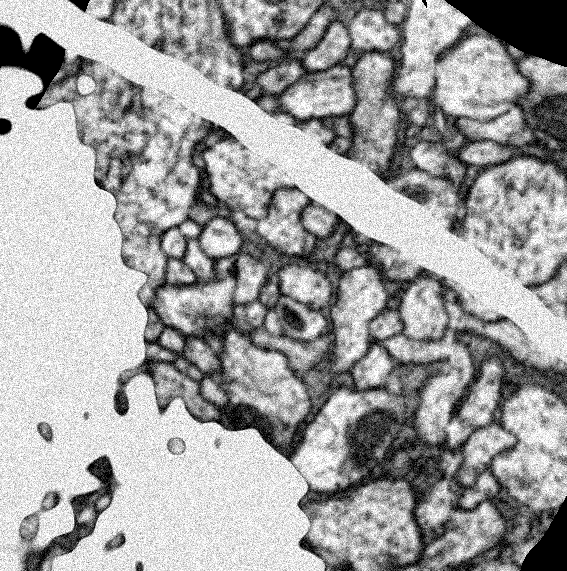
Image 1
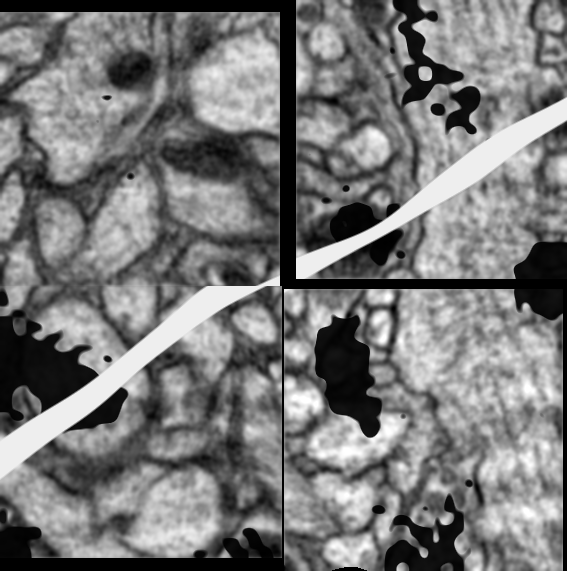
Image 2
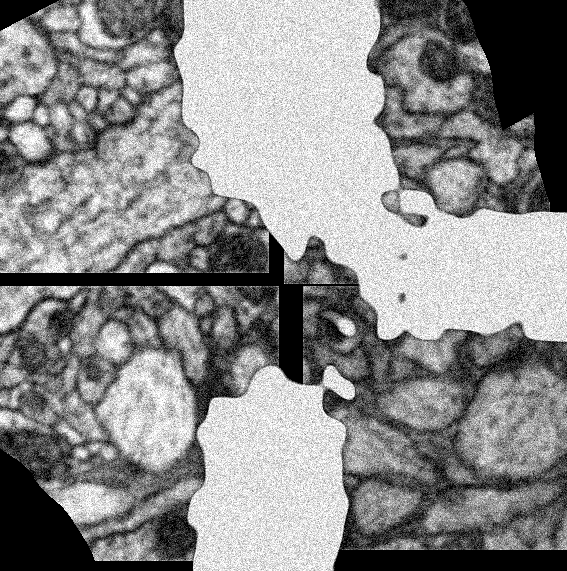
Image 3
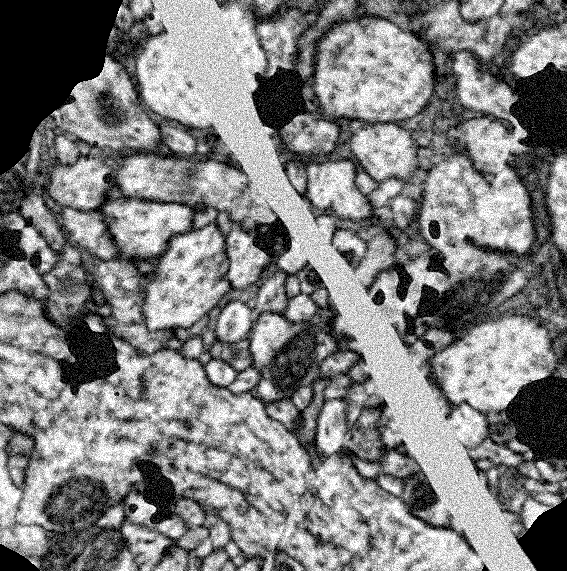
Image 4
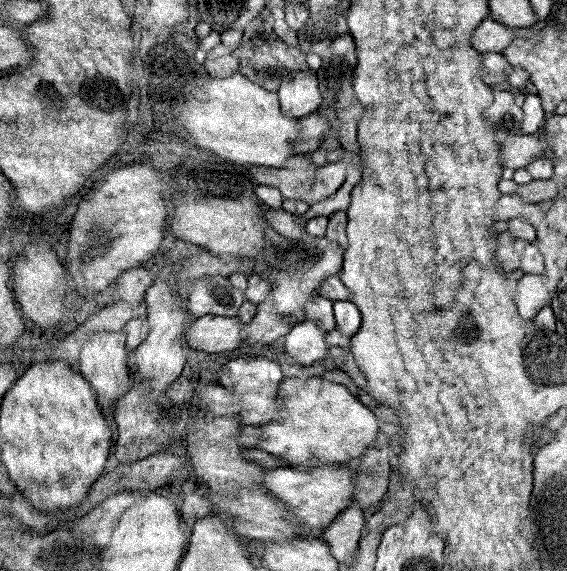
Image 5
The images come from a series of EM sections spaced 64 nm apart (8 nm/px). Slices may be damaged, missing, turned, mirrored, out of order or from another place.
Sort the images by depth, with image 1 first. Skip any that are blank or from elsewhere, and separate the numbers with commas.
1, 5, 4, 2, 3

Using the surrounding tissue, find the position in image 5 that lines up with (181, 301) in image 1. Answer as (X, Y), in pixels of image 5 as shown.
(320, 265)

